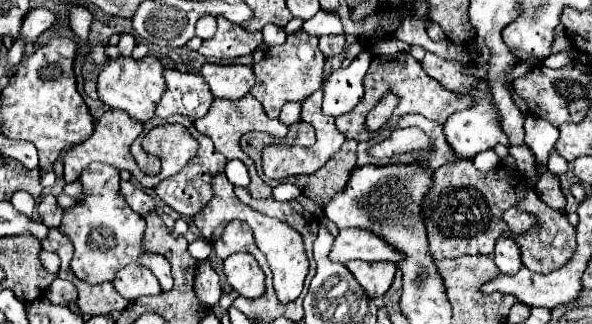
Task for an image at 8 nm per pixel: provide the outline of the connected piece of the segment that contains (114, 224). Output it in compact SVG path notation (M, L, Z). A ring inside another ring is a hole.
M93 162L82 171L79 180L84 187L83 197L73 207L63 211L63 221L57 227L73 243L73 273L85 283L99 285L105 281L113 281L115 273L125 265L137 263L151 269L153 275L159 279L161 289L169 291L173 287L171 265L165 257L143 251L141 237L145 219L139 217L121 197L119 171L110 165Z

